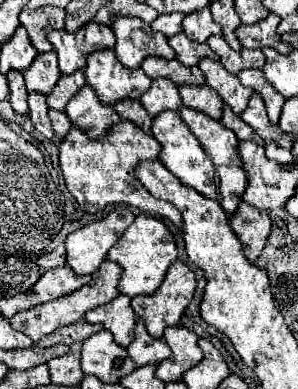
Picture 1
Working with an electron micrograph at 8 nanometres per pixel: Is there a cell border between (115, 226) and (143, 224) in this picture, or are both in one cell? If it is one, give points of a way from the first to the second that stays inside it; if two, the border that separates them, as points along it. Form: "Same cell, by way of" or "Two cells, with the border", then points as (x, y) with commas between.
Two cells, with the border (107, 260), (108, 251), (118, 242), (118, 239), (122, 237), (126, 229), (132, 225), (135, 217)

